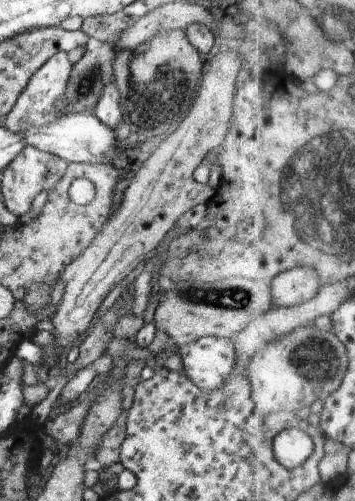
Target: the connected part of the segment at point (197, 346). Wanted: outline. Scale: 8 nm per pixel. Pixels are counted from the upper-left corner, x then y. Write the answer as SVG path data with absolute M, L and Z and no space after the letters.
M202 337L179 347L184 374L200 389L221 389L235 365L235 346L228 337Z

